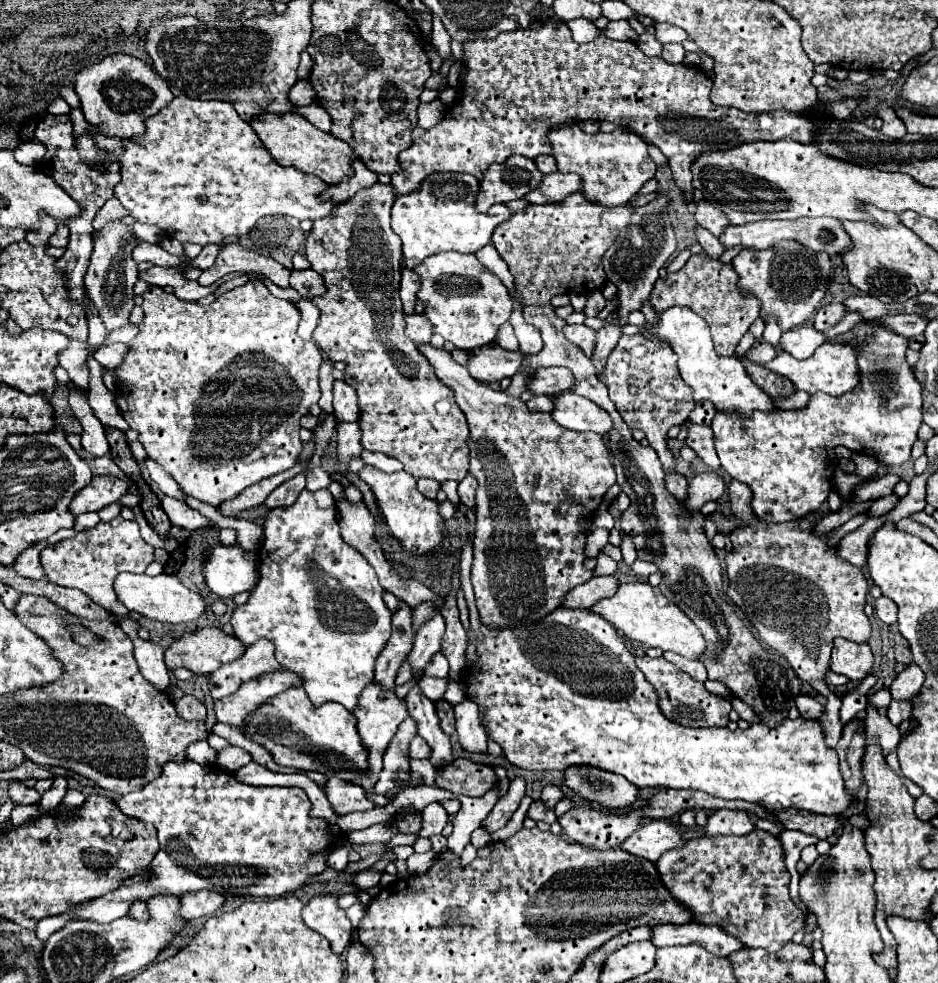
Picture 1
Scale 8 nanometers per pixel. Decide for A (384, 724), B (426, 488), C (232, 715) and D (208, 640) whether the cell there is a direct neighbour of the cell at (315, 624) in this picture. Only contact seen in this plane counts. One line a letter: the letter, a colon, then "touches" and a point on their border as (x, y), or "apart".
A: touches (359, 695)
B: apart
C: touches (295, 674)
D: touches (239, 640)

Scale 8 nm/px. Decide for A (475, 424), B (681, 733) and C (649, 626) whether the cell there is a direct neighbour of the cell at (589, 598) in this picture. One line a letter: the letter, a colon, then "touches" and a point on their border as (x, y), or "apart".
A: touches (574, 588)
B: touches (575, 608)
C: touches (606, 597)

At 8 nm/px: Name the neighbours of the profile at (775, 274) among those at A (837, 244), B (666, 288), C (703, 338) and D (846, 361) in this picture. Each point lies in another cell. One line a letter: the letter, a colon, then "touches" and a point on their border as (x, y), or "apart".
A: touches (787, 240)
B: touches (745, 295)
C: apart
D: apart

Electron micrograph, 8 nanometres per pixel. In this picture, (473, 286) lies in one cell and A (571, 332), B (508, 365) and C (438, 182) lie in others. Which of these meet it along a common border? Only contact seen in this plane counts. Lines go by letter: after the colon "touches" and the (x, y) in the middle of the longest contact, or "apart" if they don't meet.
A: apart
B: touches (481, 346)
C: touches (442, 252)

